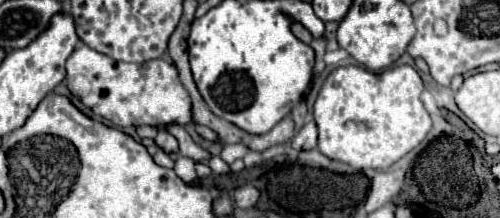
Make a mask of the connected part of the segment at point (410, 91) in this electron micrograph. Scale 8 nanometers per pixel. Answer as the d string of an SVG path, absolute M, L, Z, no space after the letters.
M342 66L330 72L324 80L324 86L314 104L314 118L318 124L318 150L344 164L354 166L356 170L386 170L394 162L398 162L404 154L414 150L430 132L432 120L426 112L420 94L424 90L424 82L420 74L412 66L394 66L382 72L370 72L360 66Z

